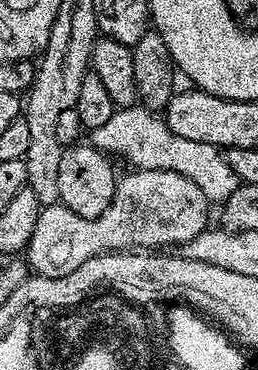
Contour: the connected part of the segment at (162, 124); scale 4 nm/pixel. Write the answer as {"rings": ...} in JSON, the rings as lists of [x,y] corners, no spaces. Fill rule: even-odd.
{"rings":[[[141,105],[115,110],[114,116],[105,125],[89,132],[88,139],[107,156],[119,155],[120,158],[127,159],[131,168],[171,171],[188,177],[214,205],[225,204],[226,199],[232,197],[234,190],[240,186],[240,180],[219,148],[180,137],[167,126],[165,118]]]}

